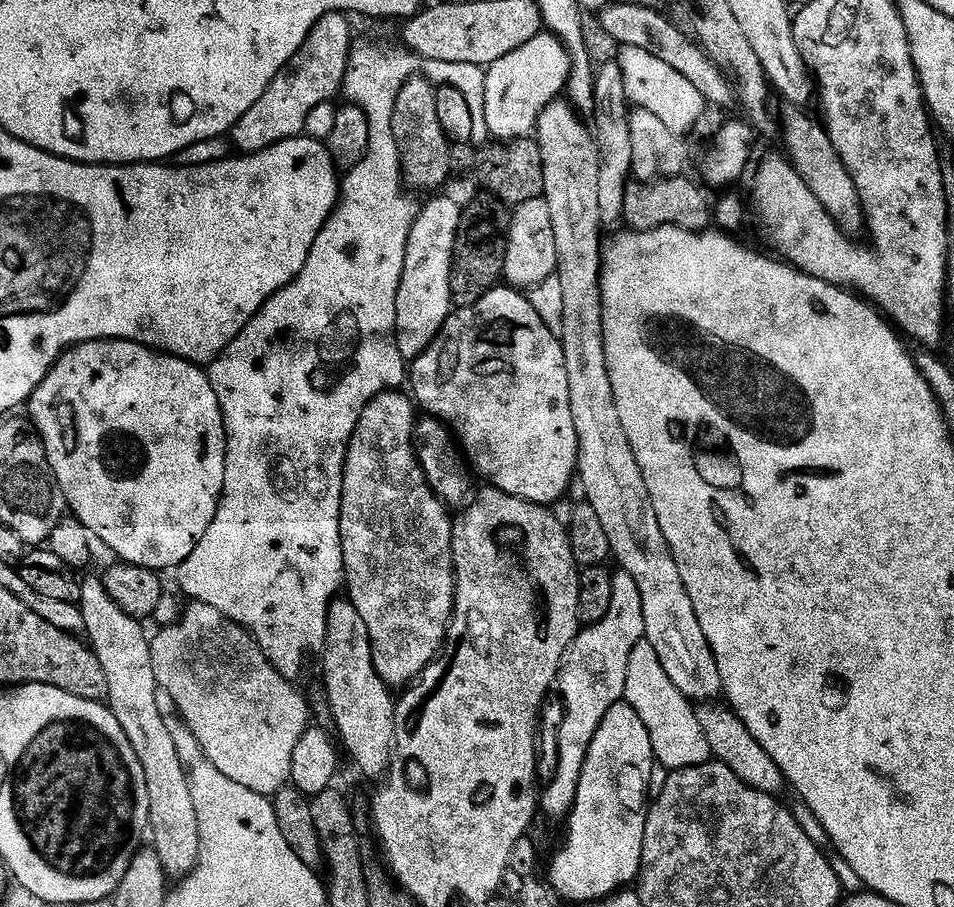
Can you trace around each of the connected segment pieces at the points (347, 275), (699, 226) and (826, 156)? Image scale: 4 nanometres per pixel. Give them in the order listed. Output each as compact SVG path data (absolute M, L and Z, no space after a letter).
M404 46L399 48L364 48L353 51L352 59L348 65L348 77L344 80L342 89L347 103L357 104L370 122L370 146L366 158L358 162L343 177L340 189L340 198L336 205L336 211L332 217L324 223L324 229L318 234L310 254L306 258L306 266L296 275L292 283L287 284L280 292L274 293L272 298L260 307L260 313L244 327L240 337L233 342L229 348L207 369L210 382L214 386L214 394L218 394L220 409L224 415L224 430L228 433L228 449L226 450L226 478L224 479L224 494L220 497L220 505L216 511L214 522L210 530L198 542L194 554L186 563L180 565L180 588L189 597L189 601L214 606L216 610L241 624L243 628L252 634L252 637L259 642L262 649L268 656L272 665L287 678L287 680L299 681L303 674L304 667L312 655L323 653L326 634L328 633L328 611L333 601L337 599L336 591L343 589L346 584L344 575L344 551L342 550L342 534L340 533L340 511L342 510L342 486L344 485L344 463L348 457L348 447L352 441L354 430L366 410L366 406L375 396L383 392L396 390L401 387L400 383L406 380L406 362L396 345L396 299L402 282L402 270L406 262L406 246L408 235L416 221L418 204L415 204L406 191L404 173L400 170L400 155L398 154L398 138L394 138L394 110L398 102L398 96L408 80L417 75L420 65L424 66L423 79L431 80L437 86L447 86L454 90L462 90L470 102L477 118L484 115L484 104L486 102L486 71L478 65L470 65L465 62L440 62L422 60L413 51Z
M683 175L647 186L639 182L633 183L626 194L623 223L634 232L653 232L656 228L666 226L691 232L705 231L713 223L714 212L710 207L710 200L708 204L704 197L705 189L688 179L687 175Z
M795 106L785 107L782 112L782 136L784 132L784 144L788 147L786 151L790 163L795 168L797 174L810 186L810 194L818 198L822 210L834 218L834 222L840 227L845 236L856 238L861 231L866 228L866 217L864 214L864 204L860 201L858 186L854 186L854 178L850 178L850 170L842 162L838 150L828 137L828 129L824 127L819 119L816 120L805 109Z

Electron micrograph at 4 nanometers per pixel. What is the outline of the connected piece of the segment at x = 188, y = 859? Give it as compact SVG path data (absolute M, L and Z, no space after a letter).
M99 575L83 577L79 605L87 643L98 662L102 662L102 670L106 670L106 703L122 730L126 730L126 738L130 738L142 770L146 770L146 788L150 790L150 840L156 843L154 851L169 877L186 877L200 863L198 810L194 810L194 794L190 794L190 782L182 758L178 758L178 746L174 746L174 738L170 730L166 730L165 713L160 712L162 696L154 674L149 637L144 637L144 628L140 625L143 623L114 602Z

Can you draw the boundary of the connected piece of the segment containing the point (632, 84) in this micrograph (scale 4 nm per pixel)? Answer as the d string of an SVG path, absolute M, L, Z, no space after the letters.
M624 48L622 54L628 59L624 68L624 81L628 87L629 101L635 107L650 110L666 126L670 126L670 130L688 134L704 116L706 101L703 94L694 88L693 83L686 82L686 78L678 74L678 70L670 70L666 62L654 58L654 54L646 54L646 50Z

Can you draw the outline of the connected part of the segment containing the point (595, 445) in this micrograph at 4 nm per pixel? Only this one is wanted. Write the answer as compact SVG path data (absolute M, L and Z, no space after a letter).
M567 99L553 100L548 104L546 110L540 116L540 122L536 127L534 139L542 150L542 166L544 167L544 194L542 199L550 206L550 223L554 226L554 246L558 246L558 262L556 263L558 275L562 282L562 314L564 315L564 329L560 339L564 345L564 357L566 358L566 378L570 382L570 410L574 413L574 430L578 434L578 446L580 456L576 460L578 479L586 486L587 504L594 506L598 513L598 519L602 527L606 529L606 538L610 538L611 559L617 560L619 571L630 574L638 591L642 594L642 618L644 619L644 639L658 650L658 662L662 662L662 670L670 677L670 682L682 690L682 694L693 702L716 702L721 699L724 687L722 678L718 674L718 662L710 650L710 642L706 642L706 634L702 634L702 626L694 614L694 602L690 602L690 594L686 594L686 586L682 582L682 574L678 574L678 562L674 562L674 554L662 534L662 526L658 526L658 514L654 514L654 506L650 502L650 490L646 490L646 478L642 478L642 470L638 466L638 458L634 458L634 450L630 446L630 438L626 438L626 430L622 430L622 418L618 418L618 406L614 402L614 386L610 386L610 370L606 366L606 346L604 345L604 307L602 306L602 290L600 289L600 272L604 269L604 258L602 255L602 240L600 244L600 232L602 225L598 214L598 174L600 173L600 146L593 129L583 124L581 113L572 107Z

